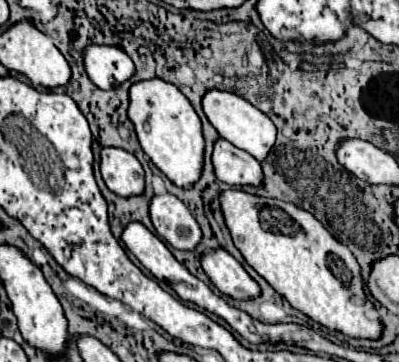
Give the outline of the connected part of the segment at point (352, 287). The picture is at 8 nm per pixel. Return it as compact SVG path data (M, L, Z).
M240 188L220 192L220 212L244 260L284 296L292 308L352 338L380 336L380 322L364 316L364 312L372 308L372 302L364 296L364 282L356 258L310 212L284 200L248 194Z

